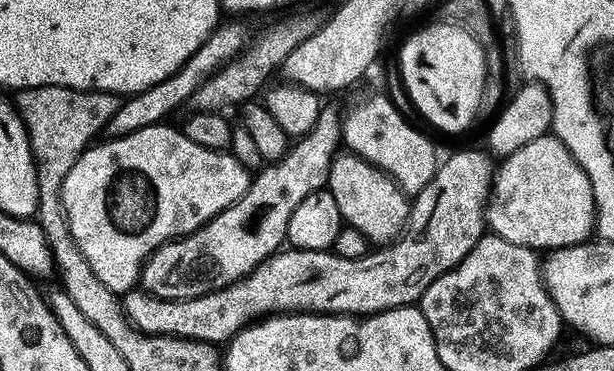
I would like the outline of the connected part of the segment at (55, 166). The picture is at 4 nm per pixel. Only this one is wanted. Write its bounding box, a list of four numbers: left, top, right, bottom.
[16,86,120,216]

